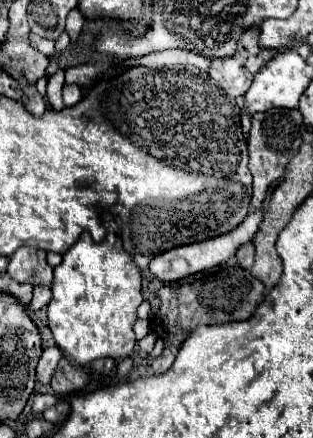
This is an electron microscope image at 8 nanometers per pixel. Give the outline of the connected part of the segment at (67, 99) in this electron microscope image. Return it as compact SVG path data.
M64 85L62 93L64 93L64 103L66 103L68 107L78 105L80 99L82 99L82 89L80 89L78 85Z

